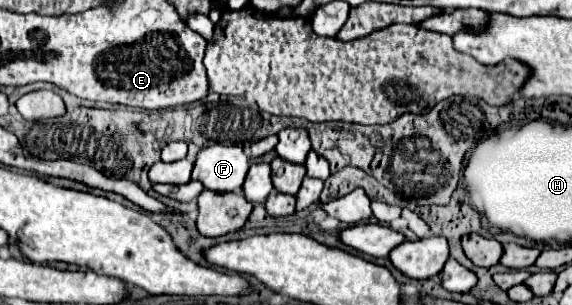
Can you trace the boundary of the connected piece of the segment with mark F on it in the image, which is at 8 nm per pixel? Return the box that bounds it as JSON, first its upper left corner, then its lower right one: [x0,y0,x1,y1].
[192,144,250,192]

